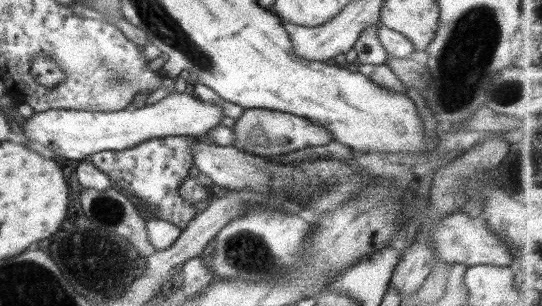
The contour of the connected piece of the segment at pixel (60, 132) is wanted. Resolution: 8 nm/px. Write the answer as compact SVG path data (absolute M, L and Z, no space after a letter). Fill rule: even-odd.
M174 91L157 103L142 108L124 108L114 112L47 110L35 112L24 122L24 136L31 142L50 148L58 156L82 161L100 151L126 151L145 140L164 136L198 136L220 125L222 109L191 93Z

